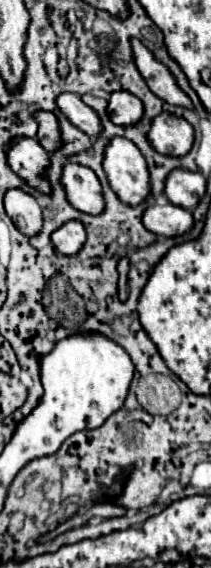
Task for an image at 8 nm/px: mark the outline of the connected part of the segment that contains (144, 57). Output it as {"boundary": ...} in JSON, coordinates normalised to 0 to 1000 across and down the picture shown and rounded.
{"boundary":[[[626,67],[616,81],[635,92],[635,109],[654,116],[654,127],[692,141],[701,155],[796,183],[910,190],[900,173],[834,151],[806,123],[787,123],[787,116],[758,106],[739,106],[739,99],[664,70]]]}

